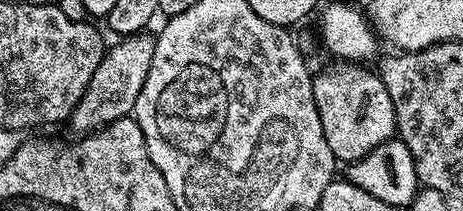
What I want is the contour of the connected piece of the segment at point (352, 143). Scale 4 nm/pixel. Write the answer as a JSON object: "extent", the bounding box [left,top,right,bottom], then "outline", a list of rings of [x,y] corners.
{"extent":[312,62,397,162],"outline":[[[332,62],[329,68],[318,71],[312,77],[312,89],[314,90],[314,106],[318,106],[318,118],[322,118],[322,130],[326,134],[326,142],[330,150],[336,155],[337,161],[351,162],[361,160],[370,150],[374,150],[379,144],[385,144],[387,140],[397,135],[396,115],[394,114],[394,102],[390,102],[390,94],[382,82],[382,78],[368,66],[361,66],[354,62]]]}

